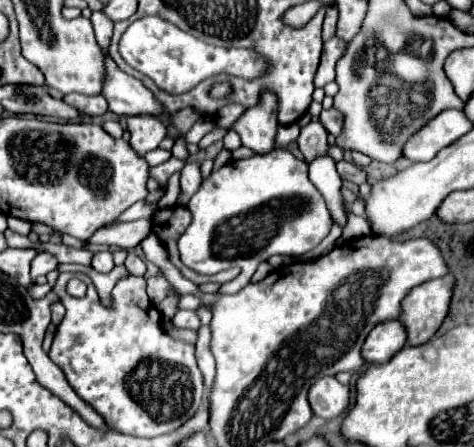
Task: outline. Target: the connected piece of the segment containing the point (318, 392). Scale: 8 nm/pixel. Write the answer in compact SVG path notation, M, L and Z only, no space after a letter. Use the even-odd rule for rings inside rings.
M326 376L310 388L308 400L316 416L330 420L340 416L350 406L350 388L340 384L336 378Z

